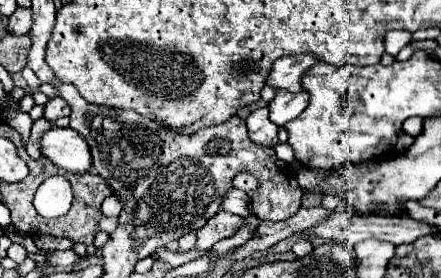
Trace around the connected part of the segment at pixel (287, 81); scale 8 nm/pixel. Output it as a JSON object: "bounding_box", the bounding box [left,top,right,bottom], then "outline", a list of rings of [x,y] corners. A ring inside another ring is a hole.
{"bounding_box":[265,55,317,91],"outline":[[[287,55],[277,59],[273,63],[273,71],[269,73],[269,79],[265,81],[273,89],[285,89],[285,91],[301,91],[301,75],[313,65],[317,59],[313,55]]]}

